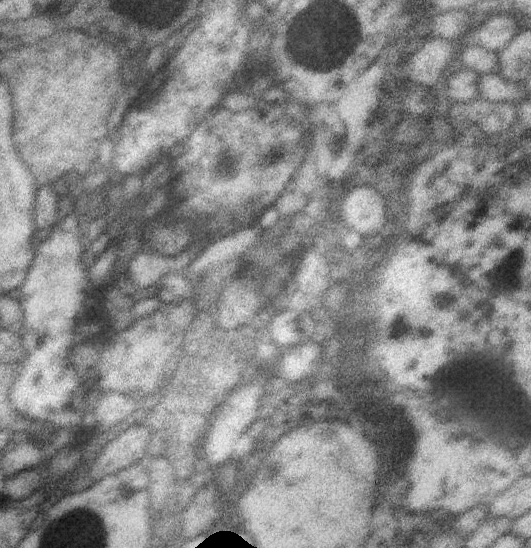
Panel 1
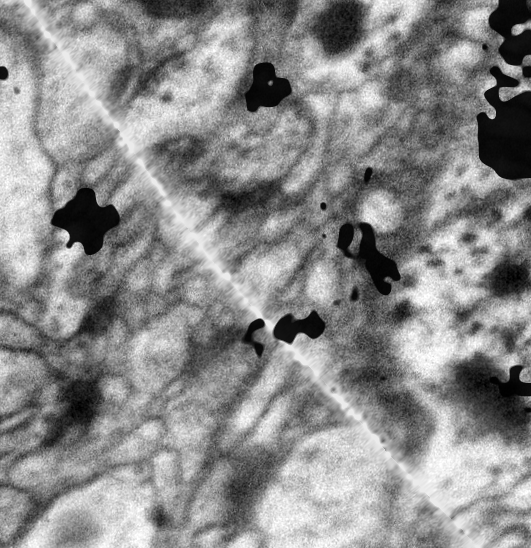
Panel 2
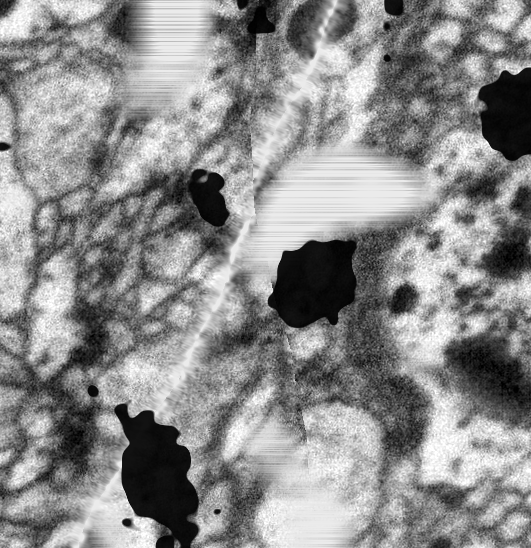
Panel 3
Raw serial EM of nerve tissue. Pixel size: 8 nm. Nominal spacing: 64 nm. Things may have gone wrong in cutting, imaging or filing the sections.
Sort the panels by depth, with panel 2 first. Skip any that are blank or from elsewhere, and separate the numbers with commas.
2, 3, 1

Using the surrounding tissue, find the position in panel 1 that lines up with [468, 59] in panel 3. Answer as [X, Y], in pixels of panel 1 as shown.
[466, 81]

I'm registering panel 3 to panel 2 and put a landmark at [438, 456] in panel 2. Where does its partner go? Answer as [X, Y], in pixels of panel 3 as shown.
[446, 437]

